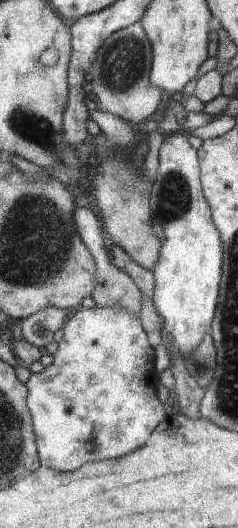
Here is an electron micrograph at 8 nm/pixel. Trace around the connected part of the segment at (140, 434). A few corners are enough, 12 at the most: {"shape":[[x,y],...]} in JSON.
{"shape":[[84,308],[32,373],[43,465],[147,446],[169,417],[140,315]]}

